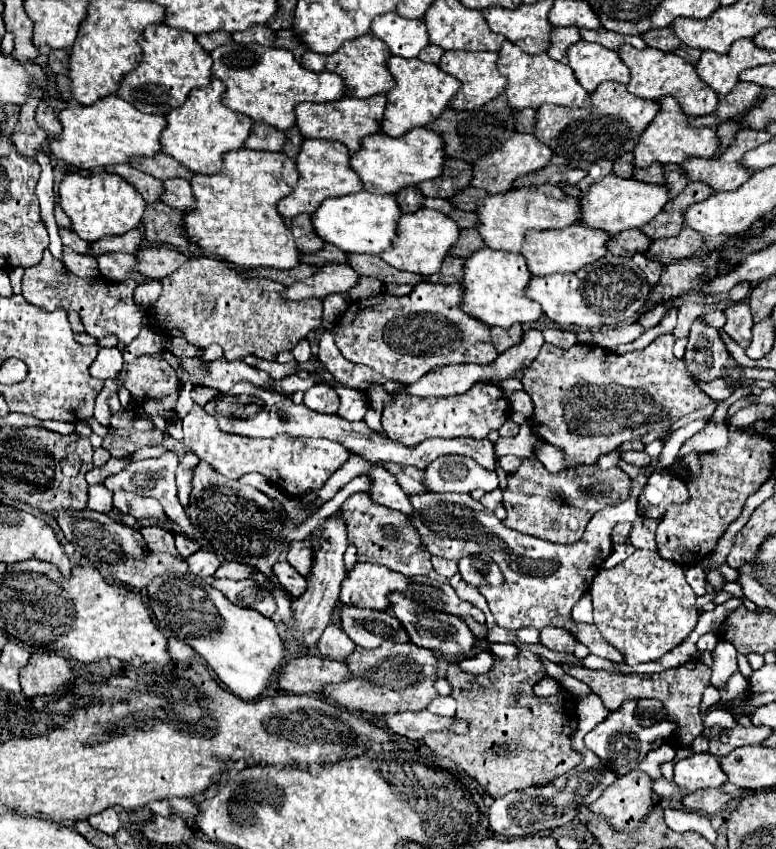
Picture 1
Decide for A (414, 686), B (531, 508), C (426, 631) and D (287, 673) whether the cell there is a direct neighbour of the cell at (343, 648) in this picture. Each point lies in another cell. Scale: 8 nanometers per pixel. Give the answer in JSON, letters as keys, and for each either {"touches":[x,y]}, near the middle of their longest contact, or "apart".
{"A":{"touches":[351,653]},"B":"apart","C":"apart","D":{"touches":[332,658]}}

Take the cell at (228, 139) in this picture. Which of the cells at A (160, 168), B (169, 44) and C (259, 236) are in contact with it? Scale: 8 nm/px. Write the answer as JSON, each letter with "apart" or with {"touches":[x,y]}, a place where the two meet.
{"A":{"touches":[178,162]},"B":{"touches":[188,96]},"C":{"touches":[222,163]}}

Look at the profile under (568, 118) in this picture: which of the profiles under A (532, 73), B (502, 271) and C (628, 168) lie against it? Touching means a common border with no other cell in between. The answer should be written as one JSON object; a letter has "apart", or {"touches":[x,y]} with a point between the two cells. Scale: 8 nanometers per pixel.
{"A":{"touches":[568,106]},"B":"apart","C":{"touches":[622,154]}}

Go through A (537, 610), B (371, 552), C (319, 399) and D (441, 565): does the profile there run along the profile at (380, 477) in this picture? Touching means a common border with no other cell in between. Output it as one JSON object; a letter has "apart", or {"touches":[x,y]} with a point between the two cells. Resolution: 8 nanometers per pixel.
{"A":{"touches":[413,506]},"B":{"touches":[388,506]},"C":"apart","D":"apart"}

